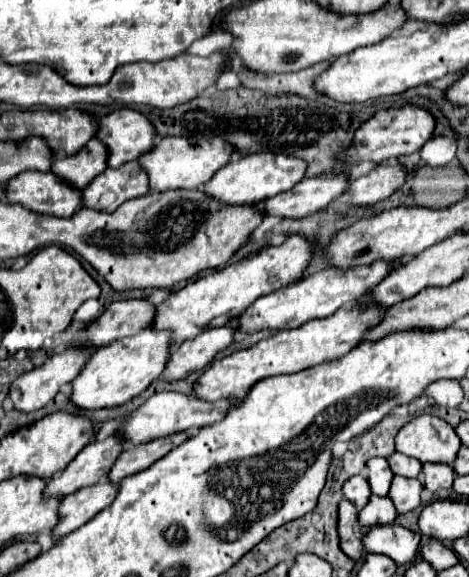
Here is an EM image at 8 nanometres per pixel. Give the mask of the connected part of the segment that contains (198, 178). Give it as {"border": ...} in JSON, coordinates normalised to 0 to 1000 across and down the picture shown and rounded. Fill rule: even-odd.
{"border":[[[348,237],[292,279],[318,307],[322,331],[343,334],[360,328],[424,328],[424,321],[441,317],[458,303],[458,296],[484,286],[493,265],[493,251],[480,251],[471,237],[429,244],[416,244],[412,237]]]}

